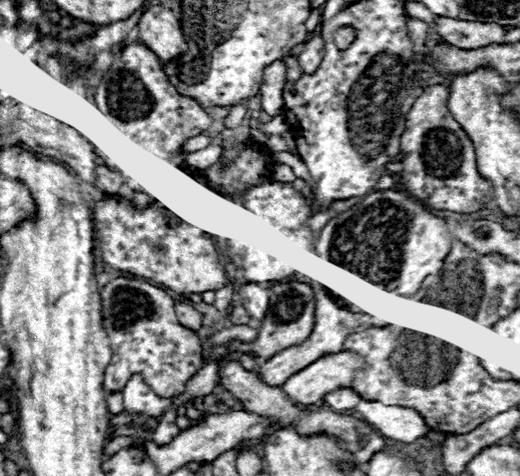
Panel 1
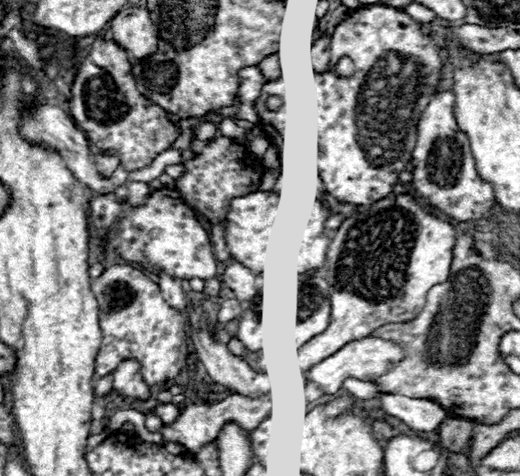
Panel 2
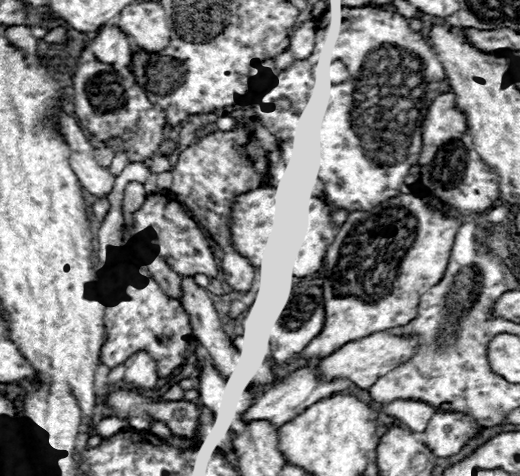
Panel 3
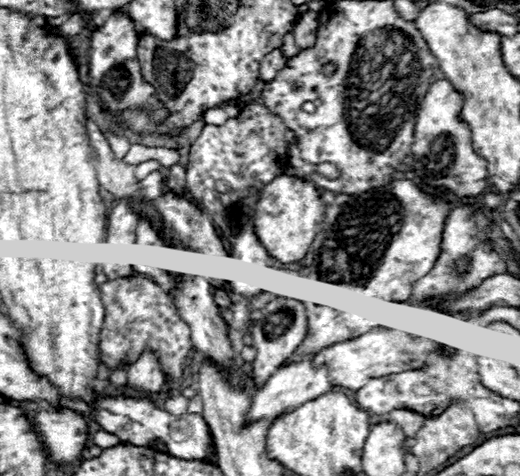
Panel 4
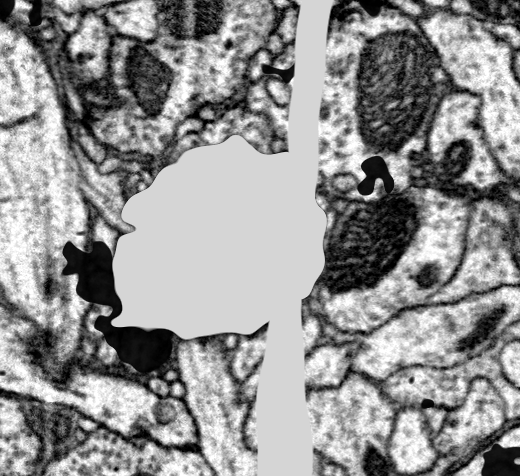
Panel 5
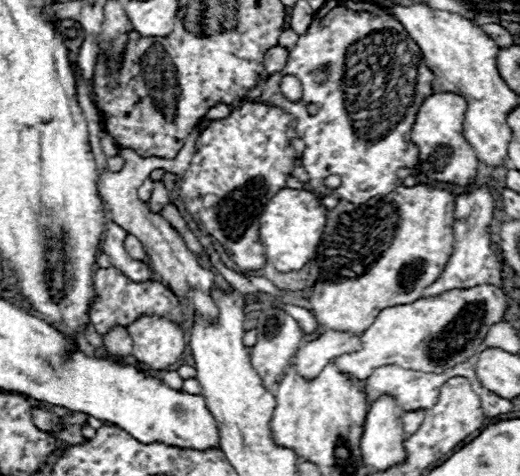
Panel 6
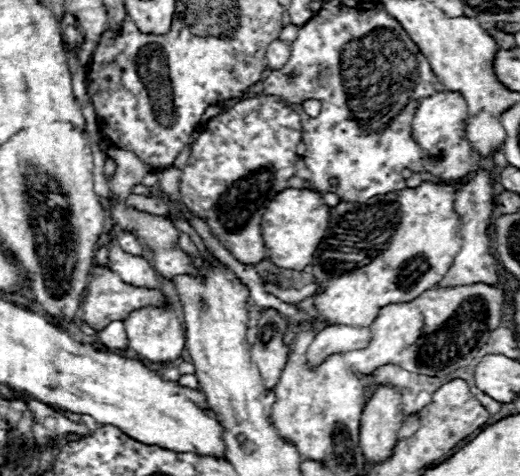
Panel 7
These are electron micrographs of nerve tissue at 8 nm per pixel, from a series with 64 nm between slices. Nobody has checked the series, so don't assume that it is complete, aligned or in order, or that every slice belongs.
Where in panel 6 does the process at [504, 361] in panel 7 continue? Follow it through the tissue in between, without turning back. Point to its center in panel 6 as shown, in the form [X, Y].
[506, 376]

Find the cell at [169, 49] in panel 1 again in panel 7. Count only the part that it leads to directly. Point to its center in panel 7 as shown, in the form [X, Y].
[153, 16]

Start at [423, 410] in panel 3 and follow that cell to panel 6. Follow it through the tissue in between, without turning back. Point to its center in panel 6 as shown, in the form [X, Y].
[412, 420]

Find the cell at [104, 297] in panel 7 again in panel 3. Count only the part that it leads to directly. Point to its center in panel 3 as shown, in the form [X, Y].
[138, 315]

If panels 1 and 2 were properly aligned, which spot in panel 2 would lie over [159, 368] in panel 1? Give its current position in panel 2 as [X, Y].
[148, 360]

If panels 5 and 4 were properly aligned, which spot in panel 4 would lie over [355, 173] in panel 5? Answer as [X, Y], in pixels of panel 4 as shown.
[344, 163]

